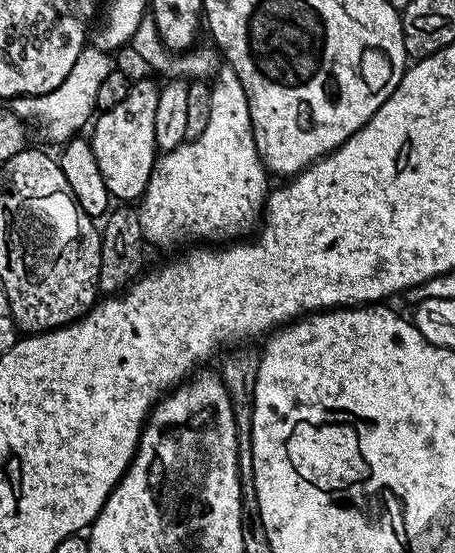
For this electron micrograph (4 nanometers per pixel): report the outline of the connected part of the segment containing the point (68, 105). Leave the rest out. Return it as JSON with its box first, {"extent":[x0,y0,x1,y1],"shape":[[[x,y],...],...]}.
{"extent":[16,44,115,144],"shape":[[[93,44],[87,45],[80,52],[80,56],[76,56],[76,64],[72,68],[72,72],[68,72],[68,76],[64,80],[64,84],[60,84],[60,88],[47,94],[38,94],[35,98],[17,99],[16,113],[23,120],[29,120],[31,123],[33,123],[32,121],[39,122],[48,141],[58,142],[57,144],[65,143],[81,131],[78,129],[86,121],[86,125],[91,121],[96,110],[96,91],[108,76],[108,72],[115,69],[114,59],[107,51],[99,50]]]}

